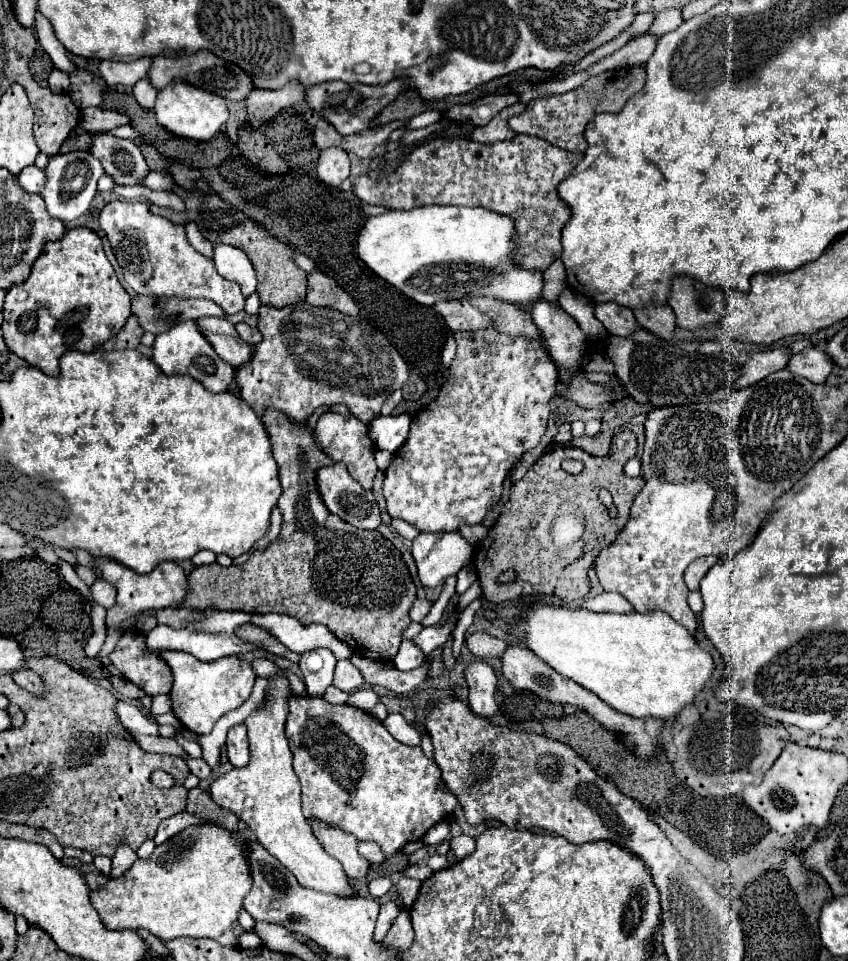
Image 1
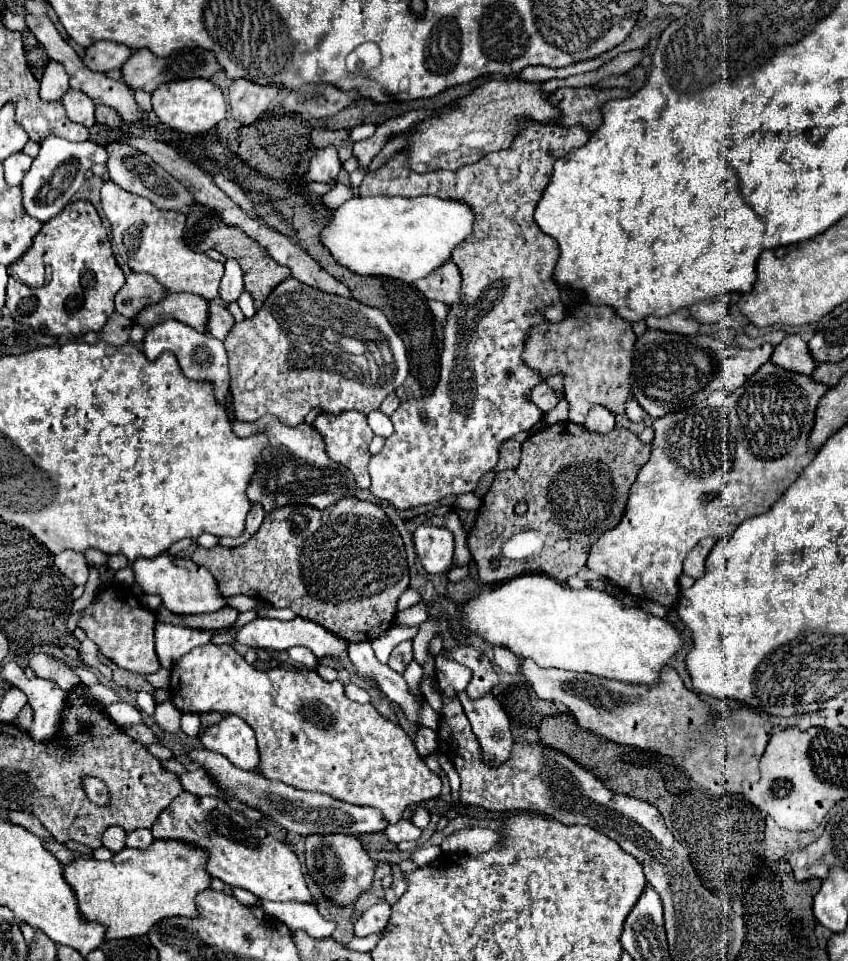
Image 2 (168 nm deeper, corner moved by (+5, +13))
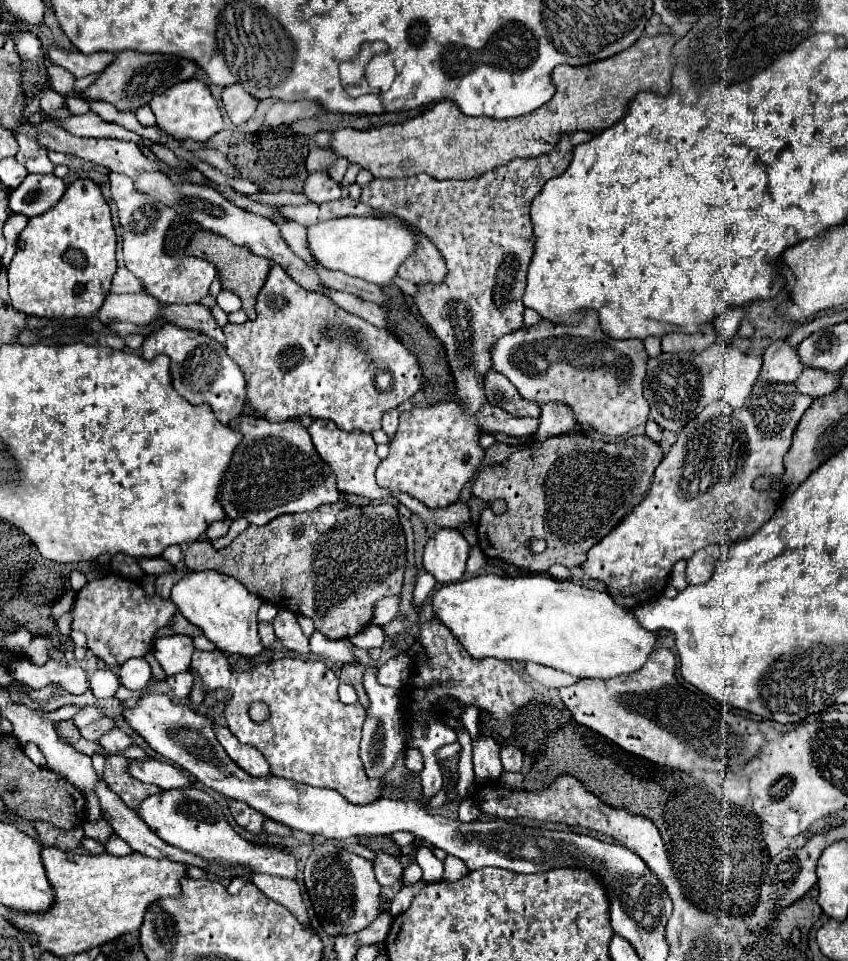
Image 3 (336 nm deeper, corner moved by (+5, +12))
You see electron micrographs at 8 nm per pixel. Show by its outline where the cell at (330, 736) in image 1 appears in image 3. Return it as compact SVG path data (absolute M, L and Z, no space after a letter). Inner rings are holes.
M219 650L193 652L191 670L197 670L205 682L205 690L229 690L233 696L225 702L225 718L229 730L241 744L257 748L271 766L277 778L333 788L349 804L371 804L381 794L381 780L367 780L363 762L359 758L361 726L365 722L365 708L361 704L343 706L337 698L339 678L321 660L281 658L273 664L255 666L249 672L235 672L229 668L227 656ZM263 700L271 708L269 720L255 724L249 718L249 706Z

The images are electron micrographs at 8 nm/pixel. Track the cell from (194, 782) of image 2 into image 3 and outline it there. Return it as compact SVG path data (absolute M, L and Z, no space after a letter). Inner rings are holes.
M129 760L127 772L147 784L155 784L161 790L173 790L173 788L187 788L191 786L189 778L175 766L161 762L161 760Z

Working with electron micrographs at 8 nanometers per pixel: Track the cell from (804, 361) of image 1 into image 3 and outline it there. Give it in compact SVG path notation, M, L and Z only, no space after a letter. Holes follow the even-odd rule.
M775 340L763 354L763 368L759 378L765 382L793 384L793 380L803 372L797 348L789 346L785 340Z

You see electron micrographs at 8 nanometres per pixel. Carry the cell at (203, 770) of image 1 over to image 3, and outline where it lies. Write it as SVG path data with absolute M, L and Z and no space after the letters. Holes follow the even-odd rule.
M99 718L99 720L95 720L93 724L89 724L89 726L85 726L85 728L81 728L79 732L81 732L81 736L83 738L87 738L87 740L99 740L105 732L109 732L109 730L115 730L117 726L115 726L115 722L113 720L109 720L109 718Z

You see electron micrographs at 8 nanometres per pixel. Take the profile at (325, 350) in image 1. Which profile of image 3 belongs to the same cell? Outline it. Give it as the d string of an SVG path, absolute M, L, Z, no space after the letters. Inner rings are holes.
M271 264L269 274L267 274L267 282L263 284L263 288L261 288L261 292L257 296L255 310L257 310L257 318L255 320L247 320L245 324L239 324L239 326L237 324L227 324L223 328L223 332L227 336L227 354L241 368L241 372L243 372L243 376L247 380L247 402L249 402L249 406L259 416L263 416L263 418L267 418L271 422L283 422L283 420L291 420L291 418L297 418L297 416L309 416L309 418L333 420L345 432L359 430L359 432L371 434L373 430L381 428L381 418L383 418L383 414L387 410L397 408L399 404L407 402L423 386L423 374L421 374L421 368L417 364L417 358L395 336L391 336L387 330L381 330L381 328L369 324L369 322L365 322L363 318L359 318L355 314L349 314L347 310L339 308L333 300L329 300L325 296L319 296L315 292L305 290L283 268L279 268L279 264Z

